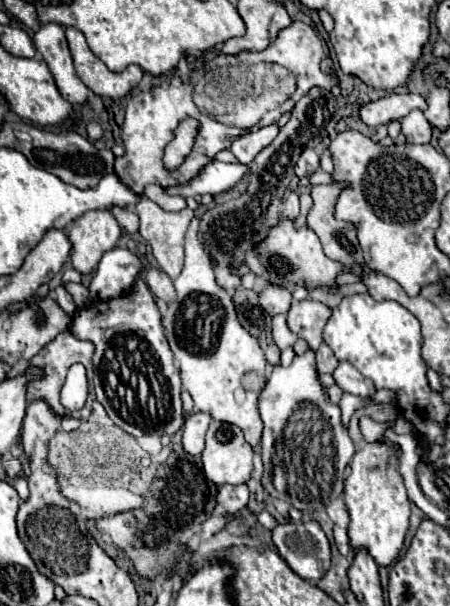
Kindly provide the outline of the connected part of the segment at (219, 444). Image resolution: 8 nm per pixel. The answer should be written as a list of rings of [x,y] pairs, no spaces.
[[[212,421],[206,433],[206,449],[202,453],[204,475],[220,485],[240,485],[252,475],[254,451],[244,439],[240,427]]]

